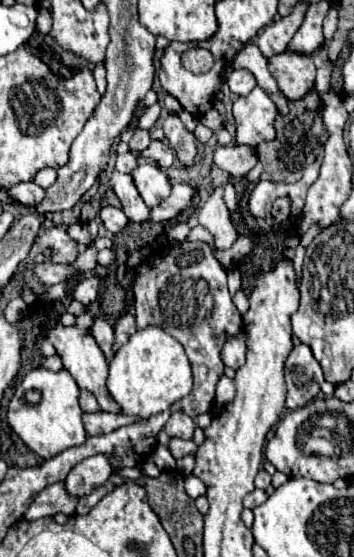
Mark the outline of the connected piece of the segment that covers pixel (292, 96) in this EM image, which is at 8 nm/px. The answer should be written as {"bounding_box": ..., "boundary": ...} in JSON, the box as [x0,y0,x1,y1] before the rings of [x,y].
{"bounding_box":[268,52,316,100],"boundary":[[[282,52],[268,60],[272,76],[278,80],[280,92],[288,100],[300,100],[308,90],[314,88],[316,66],[310,56],[296,52]]]}

